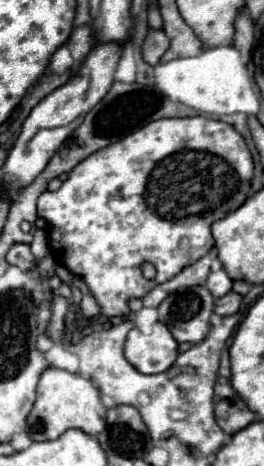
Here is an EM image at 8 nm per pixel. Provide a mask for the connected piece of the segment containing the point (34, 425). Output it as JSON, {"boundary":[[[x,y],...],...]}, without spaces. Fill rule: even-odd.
{"boundary":[[[47,368],[37,386],[37,400],[27,416],[29,438],[33,442],[41,440],[57,440],[69,428],[83,430],[85,434],[99,434],[105,428],[107,408],[101,404],[99,390],[87,378],[71,374],[59,368]]]}

